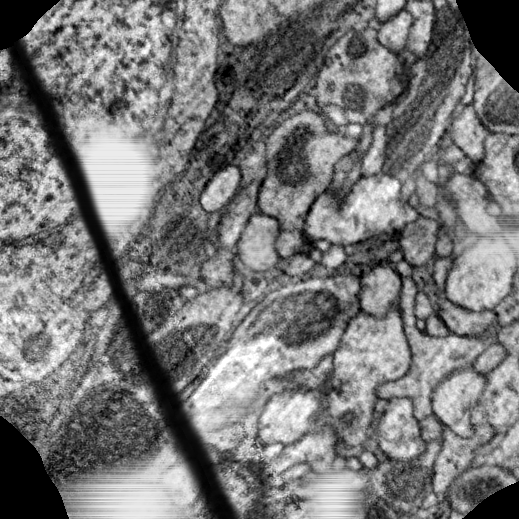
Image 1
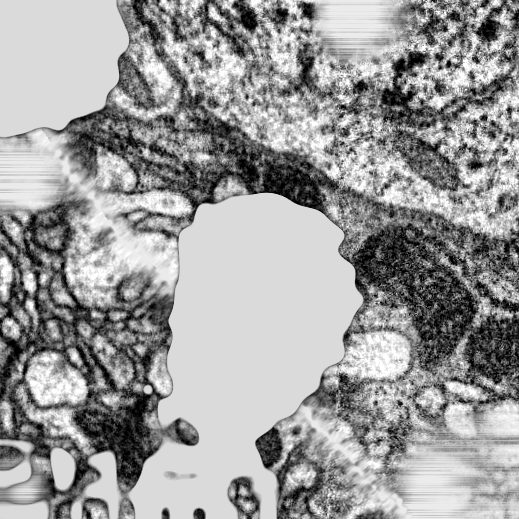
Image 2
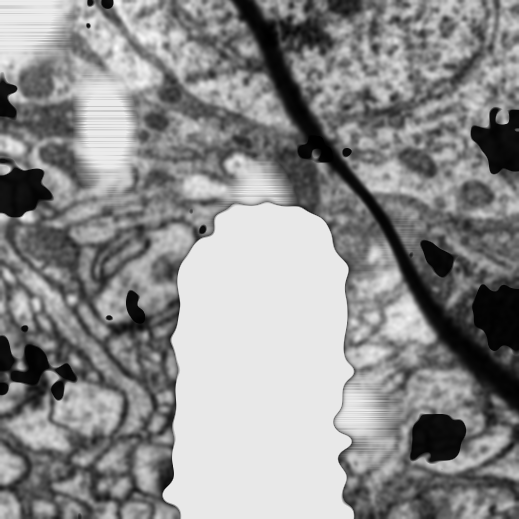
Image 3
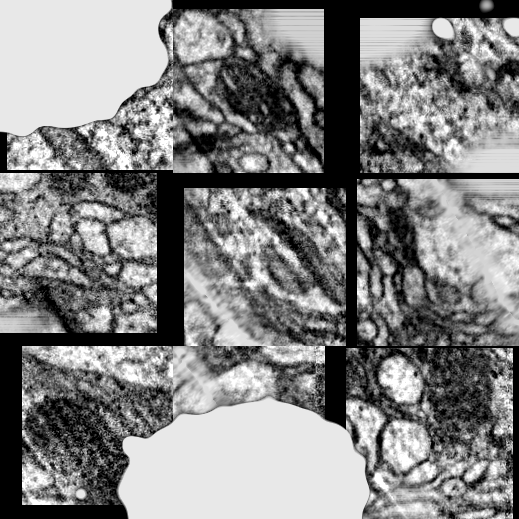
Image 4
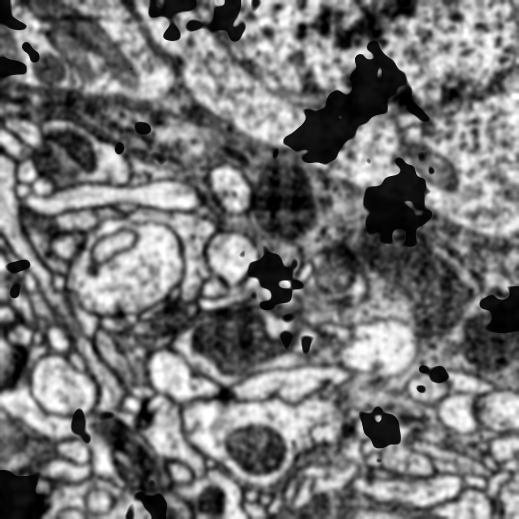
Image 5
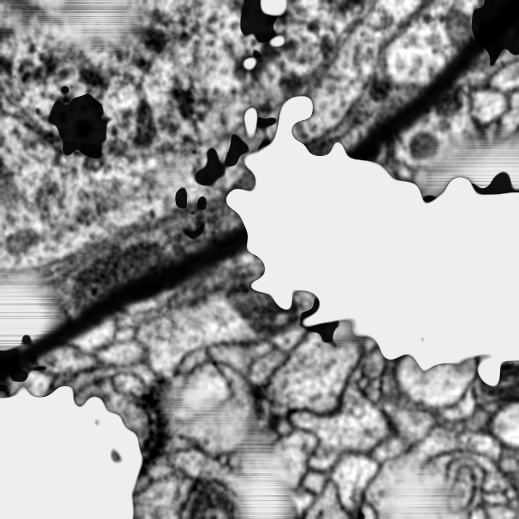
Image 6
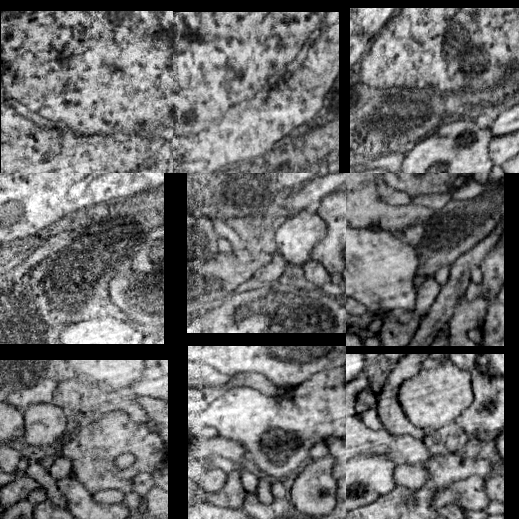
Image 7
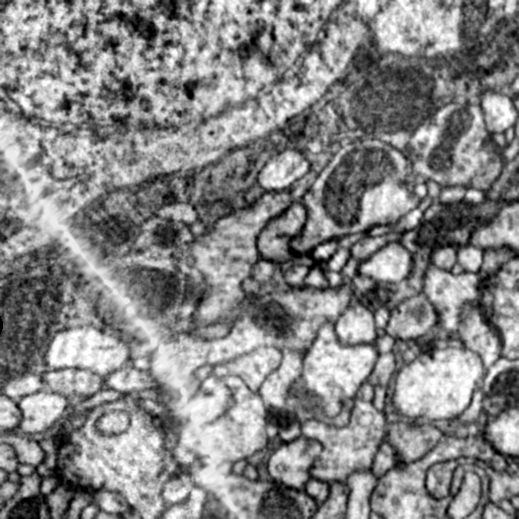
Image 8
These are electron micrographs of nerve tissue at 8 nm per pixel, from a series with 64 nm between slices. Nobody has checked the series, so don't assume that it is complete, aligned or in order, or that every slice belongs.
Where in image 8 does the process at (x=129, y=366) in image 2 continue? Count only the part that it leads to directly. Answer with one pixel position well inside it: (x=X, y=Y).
(x=417, y=316)

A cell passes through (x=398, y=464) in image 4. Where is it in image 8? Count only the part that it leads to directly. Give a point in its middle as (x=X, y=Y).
(x=274, y=241)

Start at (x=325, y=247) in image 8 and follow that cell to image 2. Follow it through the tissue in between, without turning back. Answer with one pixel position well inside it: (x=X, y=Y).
(x=92, y=271)

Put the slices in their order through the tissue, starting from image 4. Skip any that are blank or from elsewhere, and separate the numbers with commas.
4, 2, 5, 3, 7, 1, 6, 8

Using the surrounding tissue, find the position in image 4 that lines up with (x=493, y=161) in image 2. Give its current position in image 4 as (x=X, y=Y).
(x=155, y=162)

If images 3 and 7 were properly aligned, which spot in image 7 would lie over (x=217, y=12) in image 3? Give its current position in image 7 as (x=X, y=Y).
(x=279, y=31)

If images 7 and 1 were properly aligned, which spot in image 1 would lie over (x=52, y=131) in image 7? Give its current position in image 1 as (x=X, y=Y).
(x=22, y=241)

